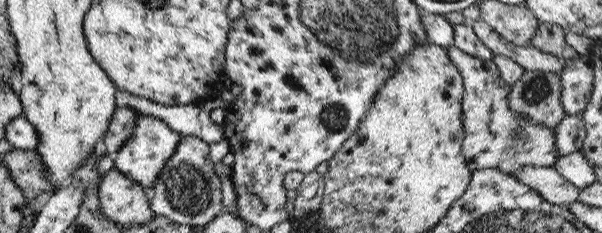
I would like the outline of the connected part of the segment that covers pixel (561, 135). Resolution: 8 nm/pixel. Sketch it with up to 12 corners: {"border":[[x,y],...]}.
{"border":[[567,114],[553,128],[554,147],[565,156],[582,147],[580,115]]}

